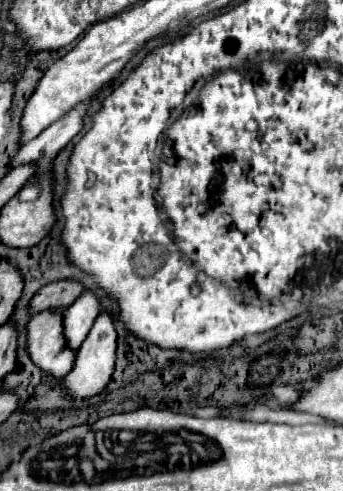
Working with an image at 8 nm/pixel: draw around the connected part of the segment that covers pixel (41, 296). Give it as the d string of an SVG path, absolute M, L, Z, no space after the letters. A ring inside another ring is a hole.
M60 280L40 288L30 300L30 314L44 310L66 310L82 294L82 286L72 280Z

